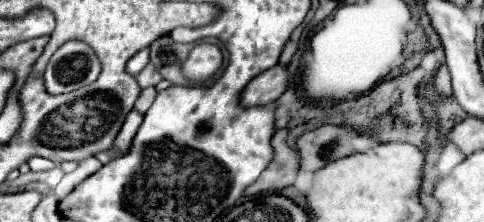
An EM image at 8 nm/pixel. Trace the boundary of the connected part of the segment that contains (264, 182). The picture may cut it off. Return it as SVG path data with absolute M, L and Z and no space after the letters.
M282 128L274 134L272 146L274 146L274 160L268 164L268 168L260 174L260 178L244 192L246 196L276 192L286 186L292 186L298 174L298 156L288 146L288 128Z

